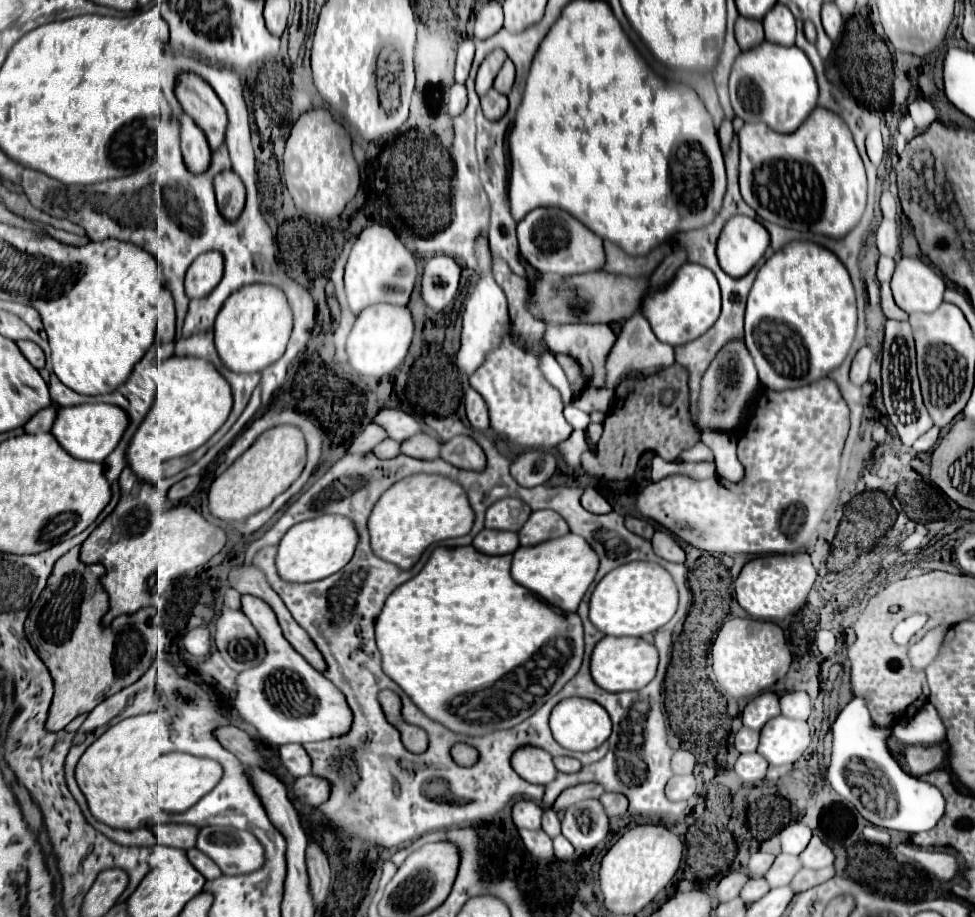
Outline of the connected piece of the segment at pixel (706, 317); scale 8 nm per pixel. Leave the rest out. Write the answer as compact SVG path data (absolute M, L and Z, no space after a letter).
M685 262L677 270L675 278L667 284L667 288L661 288L659 292L647 298L647 320L651 322L651 328L655 330L655 336L661 342L667 342L671 346L687 344L705 334L717 322L719 312L721 312L721 292L719 284L715 282L715 276L705 266L691 262Z

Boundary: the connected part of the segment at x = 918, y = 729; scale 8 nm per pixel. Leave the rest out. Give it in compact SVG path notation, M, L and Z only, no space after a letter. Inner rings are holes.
M927 702L913 718L907 722L897 722L897 726L893 726L893 736L905 746L931 746L945 742L947 728L935 706Z

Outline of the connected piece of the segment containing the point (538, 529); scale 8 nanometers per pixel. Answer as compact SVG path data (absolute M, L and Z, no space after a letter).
M537 510L529 516L529 520L519 530L521 546L535 546L569 532L567 522L555 510Z

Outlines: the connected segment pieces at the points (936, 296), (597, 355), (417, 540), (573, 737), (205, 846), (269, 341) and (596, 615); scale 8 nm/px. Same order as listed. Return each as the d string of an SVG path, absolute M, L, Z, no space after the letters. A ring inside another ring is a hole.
M903 256L891 278L891 290L897 306L907 314L933 312L943 302L945 282L941 274L921 258Z
M547 324L543 340L553 354L573 356L583 366L589 386L603 386L603 362L615 344L615 334L607 324Z
M417 474L393 484L375 504L369 516L371 550L385 562L391 562L403 570L409 570L423 554L423 550L435 542L447 538L459 538L469 534L473 526L473 510L469 506L465 490L445 478L431 474Z
M569 698L559 702L549 718L553 738L567 750L573 752L589 752L599 748L611 734L611 718L603 706L587 698Z
M205 826L199 830L197 848L207 854L223 874L247 874L263 866L263 846L245 830Z
M249 284L239 288L227 302L215 320L215 348L219 358L231 372L251 374L261 372L271 366L279 356L283 356L293 318L285 294L269 284Z
M631 562L611 570L593 590L589 620L607 636L643 636L665 626L677 610L677 586L659 564Z

